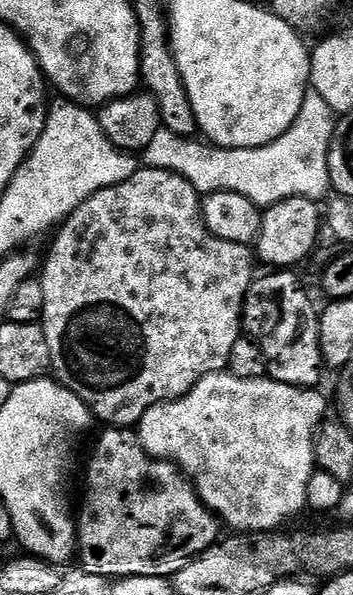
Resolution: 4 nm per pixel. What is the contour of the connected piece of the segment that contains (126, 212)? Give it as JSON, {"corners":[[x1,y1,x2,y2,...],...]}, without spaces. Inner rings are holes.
{"corners":[[140,169,132,177,128,177,128,181,92,193,92,197,80,204,66,218,66,222,57,228,54,237,54,244,51,245,46,259,44,255,44,262,40,267,40,278,44,285,44,309,40,322,44,337,48,337,50,365,58,382,80,396,101,422,103,419,103,424,133,428,142,420,144,413,152,409,152,405,165,403,167,399,179,399,192,390,205,375,229,368,232,345,236,345,236,341,244,335,242,307,246,304,250,284,256,278,256,259,247,244,224,241,208,230,202,216,200,192,187,179,165,169]]}

